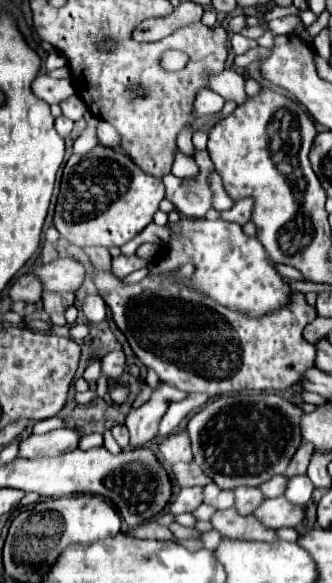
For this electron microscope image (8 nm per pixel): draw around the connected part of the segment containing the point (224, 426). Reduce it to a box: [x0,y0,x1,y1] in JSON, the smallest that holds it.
[160,392,306,542]

